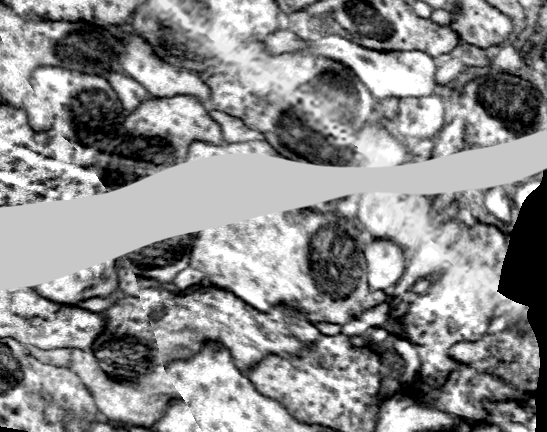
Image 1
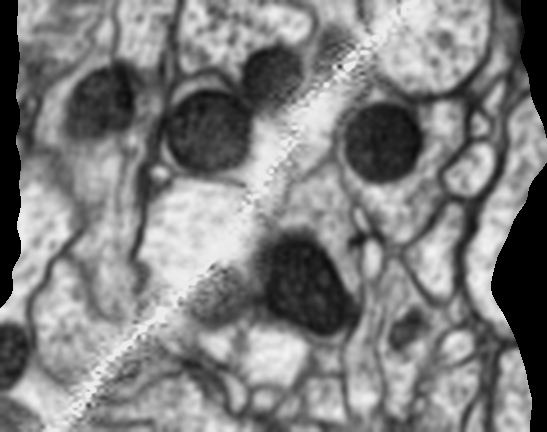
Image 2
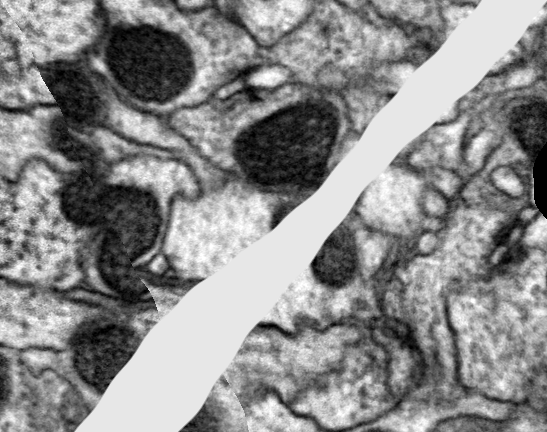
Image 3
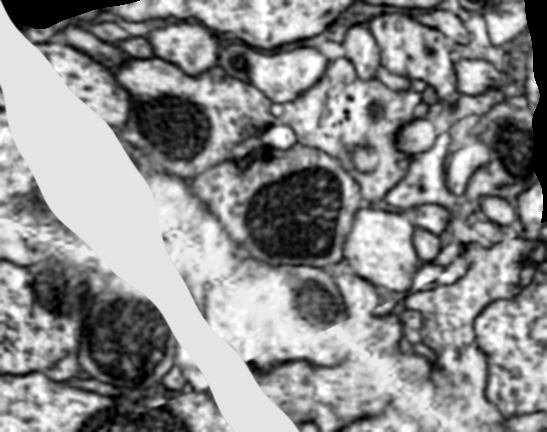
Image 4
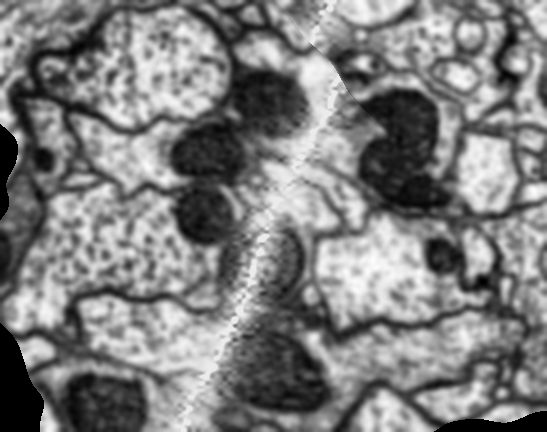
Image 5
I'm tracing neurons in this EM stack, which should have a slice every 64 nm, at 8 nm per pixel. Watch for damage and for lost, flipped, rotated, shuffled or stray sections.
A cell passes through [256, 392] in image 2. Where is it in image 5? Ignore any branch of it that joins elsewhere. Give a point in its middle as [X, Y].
[530, 166]

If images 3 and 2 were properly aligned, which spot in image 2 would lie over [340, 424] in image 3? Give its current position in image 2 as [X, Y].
[34, 313]

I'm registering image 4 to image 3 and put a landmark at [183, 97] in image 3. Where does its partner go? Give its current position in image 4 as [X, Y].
[208, 153]

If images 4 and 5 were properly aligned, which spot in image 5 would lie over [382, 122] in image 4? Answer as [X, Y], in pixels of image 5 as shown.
[476, 42]

